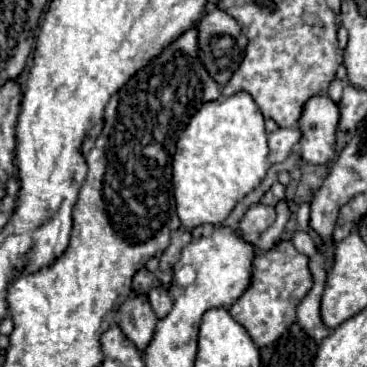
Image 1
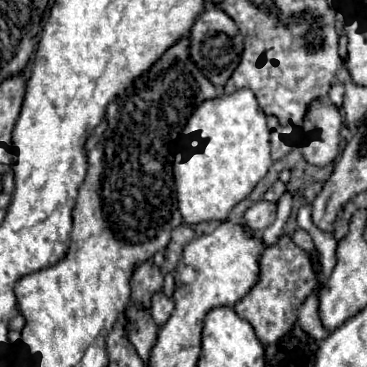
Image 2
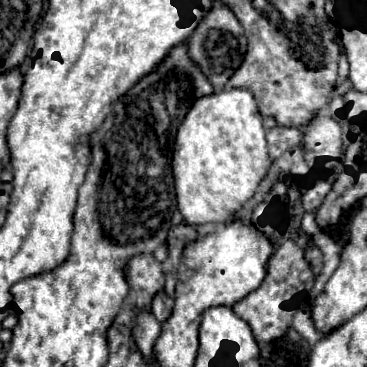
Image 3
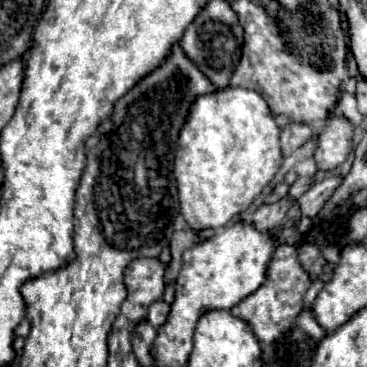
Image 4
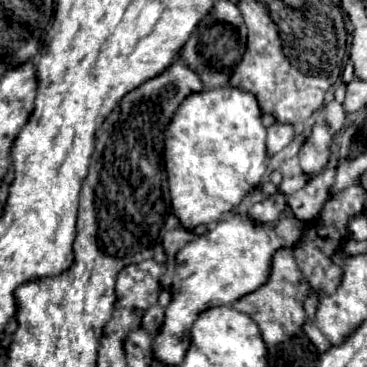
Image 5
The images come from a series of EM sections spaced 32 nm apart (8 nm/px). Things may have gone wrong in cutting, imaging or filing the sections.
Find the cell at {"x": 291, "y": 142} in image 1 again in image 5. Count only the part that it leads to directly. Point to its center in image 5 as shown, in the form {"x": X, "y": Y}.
{"x": 278, "y": 136}

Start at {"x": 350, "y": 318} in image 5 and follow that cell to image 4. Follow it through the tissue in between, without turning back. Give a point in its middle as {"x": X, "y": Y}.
{"x": 357, "y": 281}

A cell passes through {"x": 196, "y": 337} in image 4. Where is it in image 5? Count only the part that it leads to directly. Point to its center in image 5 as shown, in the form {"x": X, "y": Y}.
{"x": 227, "y": 364}

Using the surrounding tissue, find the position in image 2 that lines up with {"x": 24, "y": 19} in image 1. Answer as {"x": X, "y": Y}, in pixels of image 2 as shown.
{"x": 27, "y": 20}

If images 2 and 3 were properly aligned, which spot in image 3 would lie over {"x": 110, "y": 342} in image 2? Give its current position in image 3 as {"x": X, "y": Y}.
{"x": 109, "y": 335}

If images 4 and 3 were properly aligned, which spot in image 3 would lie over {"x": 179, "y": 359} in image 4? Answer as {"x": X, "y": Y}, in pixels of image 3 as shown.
{"x": 185, "y": 357}

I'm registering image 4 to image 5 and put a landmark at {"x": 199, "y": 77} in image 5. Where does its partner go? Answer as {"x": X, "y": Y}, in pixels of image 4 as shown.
{"x": 201, "y": 76}

